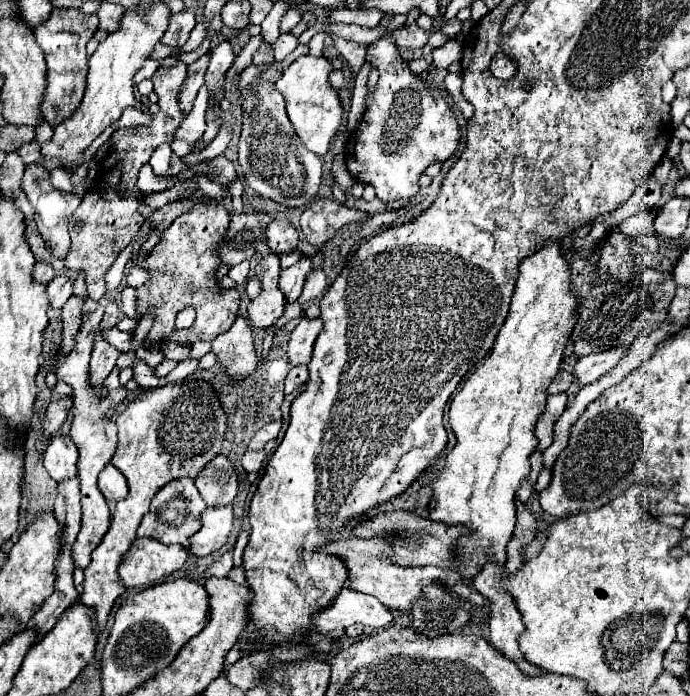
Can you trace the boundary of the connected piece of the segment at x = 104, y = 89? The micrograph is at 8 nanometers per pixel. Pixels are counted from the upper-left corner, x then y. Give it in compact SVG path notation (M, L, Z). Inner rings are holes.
M157 1L151 9L137 5L125 13L121 19L121 27L111 33L105 41L99 43L97 51L89 57L89 75L87 75L87 89L83 101L59 125L53 125L53 139L41 145L41 153L47 159L59 159L61 167L67 171L75 171L81 165L81 157L85 149L111 125L115 123L123 109L135 107L141 109L141 101L133 95L133 75L141 69L141 65L149 59L155 43L163 37L167 23L169 23L169 9L165 3Z

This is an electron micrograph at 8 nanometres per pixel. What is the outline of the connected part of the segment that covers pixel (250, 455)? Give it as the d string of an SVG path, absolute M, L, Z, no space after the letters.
M261 449L261 451L247 451L247 453L243 455L241 463L243 463L243 467L245 467L247 473L249 473L251 469L261 471L261 469L263 469L263 463L265 463L265 457L267 457L267 451L265 451L265 449Z

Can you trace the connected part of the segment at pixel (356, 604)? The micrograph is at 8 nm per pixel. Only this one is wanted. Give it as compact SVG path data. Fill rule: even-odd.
M343 587L339 597L327 609L313 615L313 627L319 633L329 633L333 629L345 629L353 623L383 629L393 621L393 613L381 605L375 597L357 593Z

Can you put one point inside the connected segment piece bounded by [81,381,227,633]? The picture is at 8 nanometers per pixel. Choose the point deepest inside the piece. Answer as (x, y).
(172, 432)

